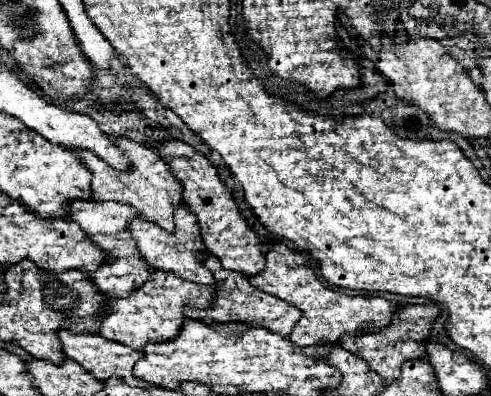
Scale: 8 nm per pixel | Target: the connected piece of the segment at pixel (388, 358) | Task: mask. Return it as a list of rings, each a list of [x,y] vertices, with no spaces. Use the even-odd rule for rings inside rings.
[[[399,305],[399,311],[393,313],[393,323],[377,333],[363,333],[363,335],[343,335],[339,343],[351,351],[353,355],[361,357],[371,371],[379,373],[383,379],[397,379],[401,365],[405,359],[419,359],[423,357],[423,343],[429,337],[429,329],[433,319],[439,315],[437,305]],[[399,323],[399,325],[397,325]],[[399,329],[399,331],[395,331]]]

